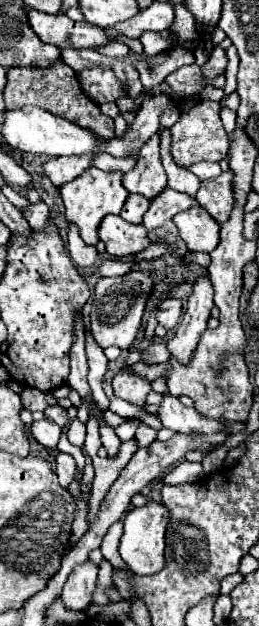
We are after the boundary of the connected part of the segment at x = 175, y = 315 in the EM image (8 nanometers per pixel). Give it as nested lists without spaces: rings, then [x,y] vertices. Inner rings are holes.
[[[171,297],[171,299],[161,303],[161,307],[157,311],[157,321],[161,325],[165,325],[167,329],[173,329],[179,323],[181,315],[183,315],[183,301]]]

